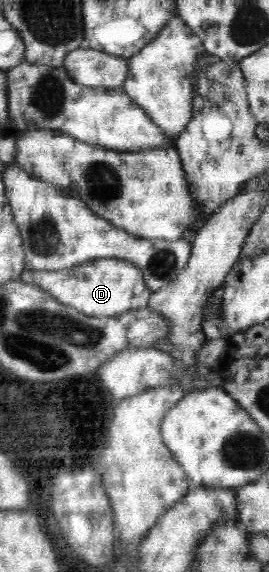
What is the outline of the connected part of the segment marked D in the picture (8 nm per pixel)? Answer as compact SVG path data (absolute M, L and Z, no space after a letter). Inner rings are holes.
M103 258L78 267L60 271L34 271L25 269L21 281L38 286L46 294L65 306L73 307L89 316L107 318L132 310L146 308L152 292L145 285L142 270L128 260Z

